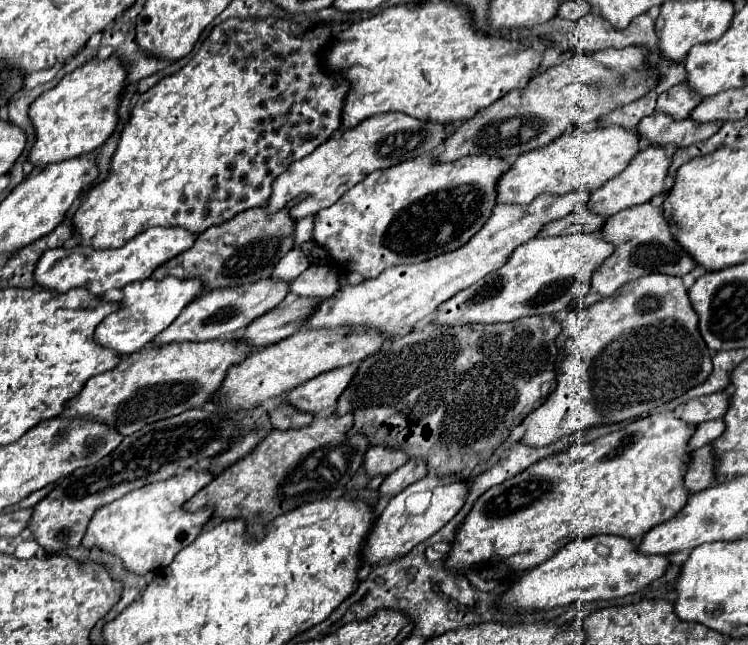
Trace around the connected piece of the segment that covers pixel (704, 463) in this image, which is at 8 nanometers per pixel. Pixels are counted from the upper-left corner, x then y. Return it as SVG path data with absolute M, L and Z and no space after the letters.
M703 446L691 454L691 460L687 464L687 472L683 476L683 484L689 492L701 492L709 484L713 484L713 456L711 446Z

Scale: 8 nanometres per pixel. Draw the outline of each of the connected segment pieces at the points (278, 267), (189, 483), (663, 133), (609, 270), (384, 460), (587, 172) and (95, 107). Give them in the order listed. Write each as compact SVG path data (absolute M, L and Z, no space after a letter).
M293 248L289 250L273 268L271 278L281 280L281 282L291 282L295 276L299 276L307 266L311 264L311 260L303 254L301 248Z
M191 468L169 480L153 482L151 486L133 490L131 494L125 494L123 498L101 506L93 514L81 546L111 552L113 556L121 558L125 568L133 574L147 574L155 572L157 568L169 566L175 554L197 538L203 524L211 516L211 510L199 510L191 514L181 508L211 480L213 476L205 470Z
M655 112L637 124L637 134L641 138L647 138L647 142L651 146L667 148L667 146L675 144L677 148L687 148L691 144L711 138L719 128L721 128L721 122L719 124L715 124L715 122L713 124L697 124L697 122L691 122L689 118L673 120L667 114Z
M639 204L635 208L627 208L609 216L601 228L601 234L607 242L615 246L613 254L595 270L591 278L591 290L599 296L611 296L619 286L631 282L643 274L661 272L671 276L683 276L695 268L689 254L671 238L669 226L663 218L663 210L651 204Z
M375 446L365 452L363 458L363 470L375 478L375 476L389 476L399 466L403 466L409 458L399 450L387 450L385 446Z
M607 126L607 128L597 128L597 130L575 130L573 134L563 134L557 140L553 140L547 146L541 146L537 150L529 150L517 156L513 166L501 174L497 180L497 204L519 204L519 206L529 206L539 194L567 194L575 190L597 190L601 188L607 180L617 176L621 170L627 168L631 158L639 150L639 136L631 134L619 126Z
M113 56L105 60L89 60L71 74L65 74L55 88L43 92L29 108L35 144L27 162L33 168L43 170L49 164L77 158L99 148L117 124L117 106L123 86L123 64Z

